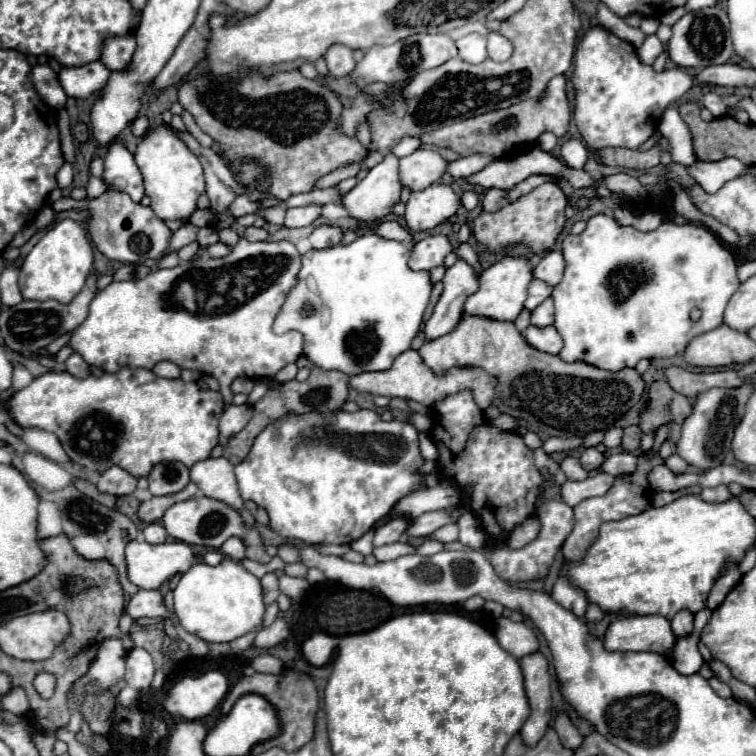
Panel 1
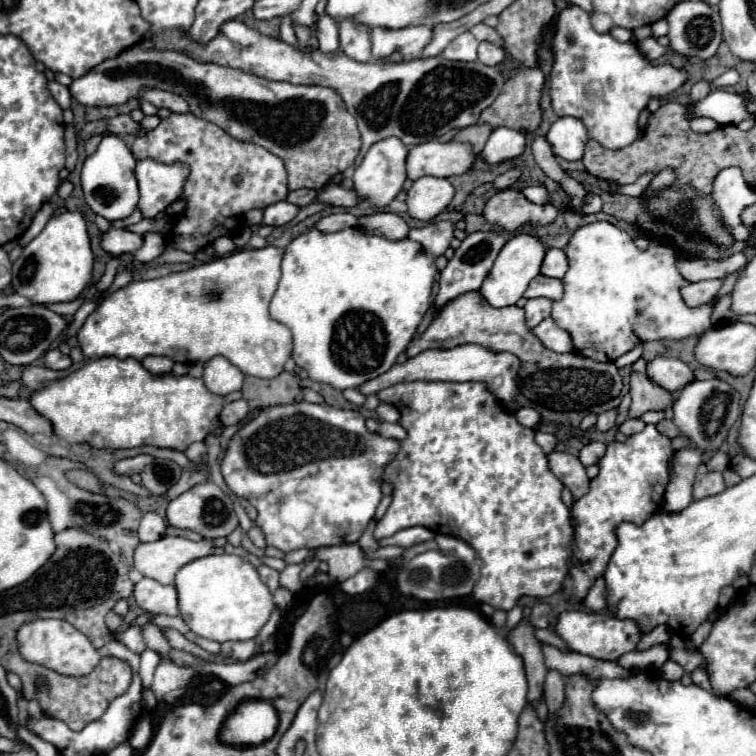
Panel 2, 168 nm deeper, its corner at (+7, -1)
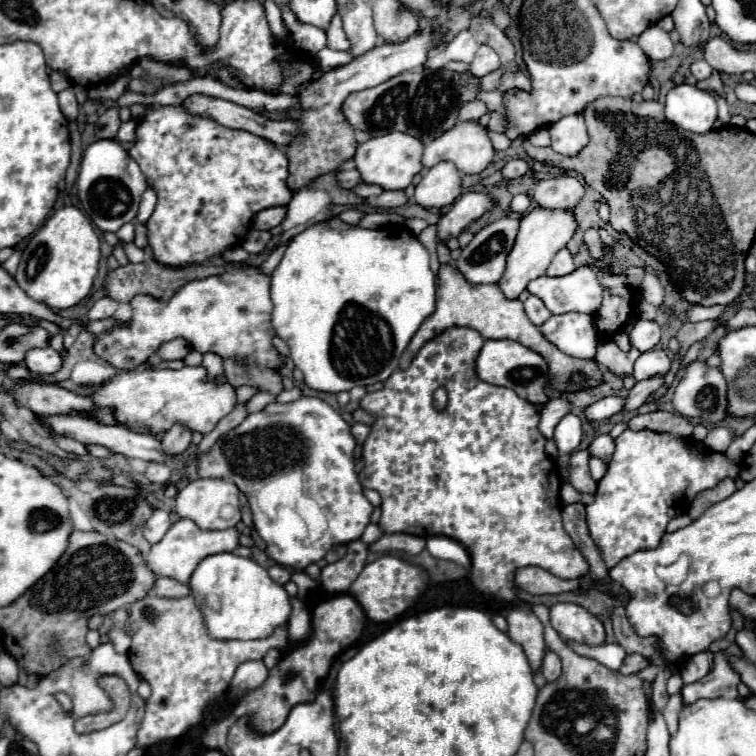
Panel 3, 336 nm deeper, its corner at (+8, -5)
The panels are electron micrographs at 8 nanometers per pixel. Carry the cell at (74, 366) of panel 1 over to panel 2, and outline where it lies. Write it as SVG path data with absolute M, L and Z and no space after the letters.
M49 349L45 353L45 367L47 369L69 369L71 359L69 355L63 355L59 349Z

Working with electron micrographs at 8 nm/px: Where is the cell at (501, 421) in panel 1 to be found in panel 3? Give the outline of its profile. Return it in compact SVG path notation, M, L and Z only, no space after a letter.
M548 401L542 409L540 409L540 423L538 429L546 439L552 439L554 427L558 425L558 421L568 413L568 403L566 401Z

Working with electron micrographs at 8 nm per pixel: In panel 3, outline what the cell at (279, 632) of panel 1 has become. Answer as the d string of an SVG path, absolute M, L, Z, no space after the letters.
M148 595L148 599L144 597L144 599L136 601L130 607L128 631L134 631L132 633L132 647L128 653L132 667L152 687L152 695L146 701L146 715L142 719L142 725L140 725L138 737L136 737L136 747L142 747L142 749L150 747L158 741L178 739L190 727L198 725L202 721L202 713L204 713L206 705L212 703L216 697L220 697L228 689L228 685L234 677L234 671L238 669L240 663L250 661L250 659L262 659L268 649L282 649L288 643L288 623L276 627L274 633L264 639L254 639L254 641L216 641L216 639L210 639L204 629L204 623L202 623L202 613L194 605L192 597L182 597L182 599L174 601L174 599L162 599L156 595Z

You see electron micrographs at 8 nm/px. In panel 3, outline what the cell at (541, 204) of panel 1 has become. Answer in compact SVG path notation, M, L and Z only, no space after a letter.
M556 177L538 181L532 199L542 209L572 209L584 195L584 187L576 177Z

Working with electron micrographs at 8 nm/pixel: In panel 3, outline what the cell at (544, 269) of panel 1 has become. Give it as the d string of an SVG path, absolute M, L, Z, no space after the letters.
M560 249L560 251L556 253L556 257L552 259L546 275L550 275L550 277L562 277L562 275L572 273L574 269L576 269L576 265L574 265L574 261L572 261L570 251L568 251L568 249Z

